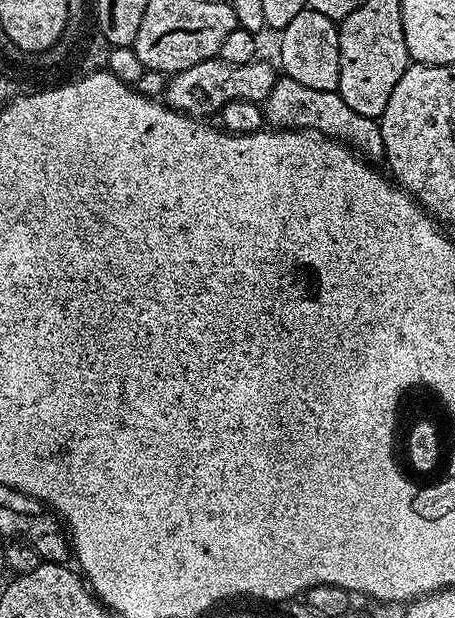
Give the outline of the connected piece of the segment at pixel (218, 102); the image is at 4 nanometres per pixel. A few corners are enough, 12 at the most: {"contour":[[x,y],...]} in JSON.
{"contour":[[198,61],[167,80],[163,102],[216,117],[230,101],[263,104],[275,66]]}

